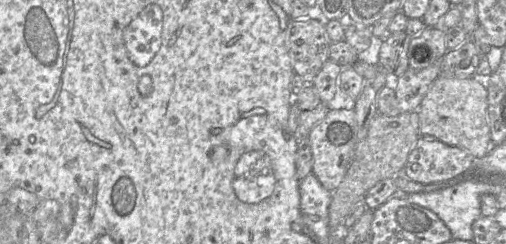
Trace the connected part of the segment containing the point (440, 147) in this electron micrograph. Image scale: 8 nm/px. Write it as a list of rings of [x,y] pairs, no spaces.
[[[421,136],[411,150],[402,174],[422,184],[448,183],[469,172],[476,158],[432,136]]]

